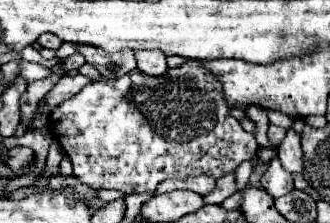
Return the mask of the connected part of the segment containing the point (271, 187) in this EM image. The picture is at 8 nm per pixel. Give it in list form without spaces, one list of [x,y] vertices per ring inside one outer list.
[[[274,157],[268,171],[262,175],[260,179],[262,189],[266,189],[274,199],[288,195],[294,189],[294,179],[288,171],[284,171],[284,167],[280,165],[280,161]]]

